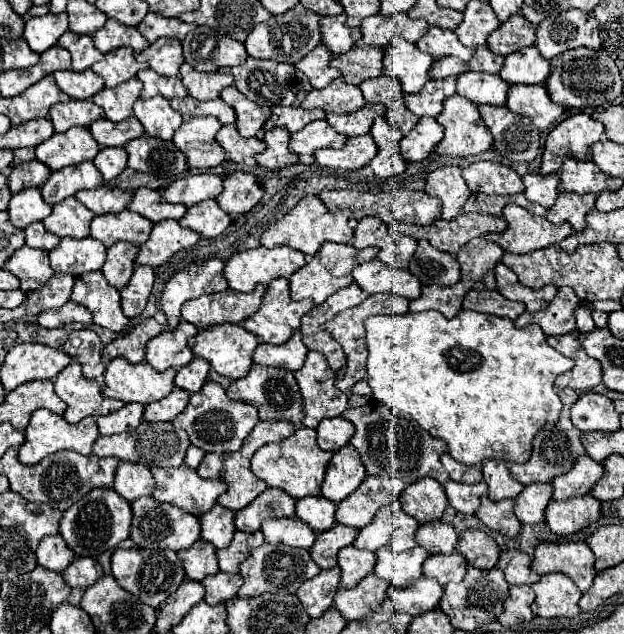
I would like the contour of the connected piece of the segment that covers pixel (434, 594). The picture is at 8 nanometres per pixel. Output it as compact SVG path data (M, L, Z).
M422 577L416 583L412 583L412 587L404 587L404 589L390 587L388 599L394 603L396 611L416 617L424 611L438 607L442 599L442 585L436 583L434 579Z

